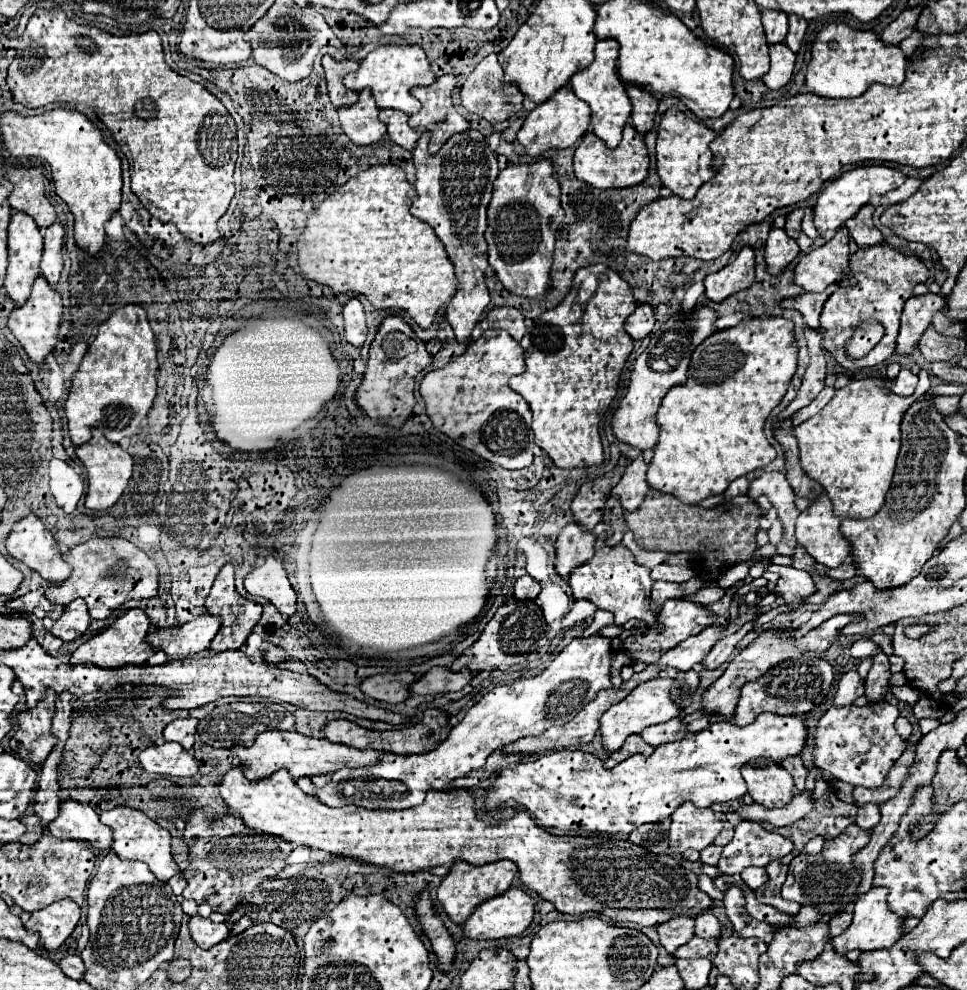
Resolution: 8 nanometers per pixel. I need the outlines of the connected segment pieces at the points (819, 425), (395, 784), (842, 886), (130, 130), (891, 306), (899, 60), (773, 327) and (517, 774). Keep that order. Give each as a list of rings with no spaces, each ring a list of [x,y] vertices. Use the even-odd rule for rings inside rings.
[[[921,370],[914,395],[894,395],[882,379],[860,379],[838,389],[828,405],[794,429],[800,445],[800,465],[828,493],[834,513],[850,519],[870,519],[878,513],[892,485],[900,451],[900,423],[904,413],[930,389],[930,375]]]
[[[600,635],[576,637],[546,671],[512,685],[498,685],[486,693],[464,719],[450,731],[444,743],[422,755],[382,755],[376,765],[342,767],[330,783],[316,787],[314,795],[328,807],[358,805],[366,809],[408,809],[420,805],[430,787],[444,789],[450,781],[464,777],[472,769],[484,767],[488,755],[526,735],[542,735],[552,725],[564,725],[578,715],[598,691],[610,687],[610,639]]]
[[[850,825],[844,833],[840,833],[834,839],[828,839],[822,847],[820,853],[816,855],[798,855],[790,863],[788,877],[782,885],[782,897],[796,901],[800,905],[812,905],[822,909],[824,915],[840,915],[856,901],[858,885],[860,885],[860,875],[852,875],[854,863],[852,857],[858,853],[862,847],[870,843],[870,831],[860,829],[858,825]]]
[[[36,9],[36,13],[30,17],[30,21],[26,25],[26,31],[22,33],[22,41],[20,41],[18,51],[16,51],[16,57],[8,67],[8,85],[10,85],[10,91],[14,95],[14,101],[22,103],[24,107],[44,107],[48,103],[92,107],[94,113],[100,117],[100,121],[112,131],[118,145],[126,153],[130,153],[130,157],[132,157],[130,159],[132,191],[142,201],[142,205],[150,211],[150,215],[154,215],[156,219],[160,219],[164,223],[168,223],[168,221],[174,223],[186,237],[190,237],[196,243],[212,243],[212,241],[220,239],[218,219],[226,213],[226,209],[228,209],[228,205],[230,205],[230,201],[234,197],[234,177],[232,177],[232,173],[234,173],[234,163],[236,163],[236,123],[230,117],[230,113],[226,111],[226,107],[212,93],[208,93],[200,83],[194,83],[188,77],[182,77],[182,75],[174,73],[166,65],[164,53],[162,53],[162,41],[160,41],[156,31],[116,37],[116,35],[110,35],[106,31],[100,31],[98,27],[78,25],[76,21],[68,19],[62,9],[50,9],[50,11],[48,9]]]
[[[874,245],[874,247],[860,247],[850,257],[850,269],[856,279],[854,287],[838,287],[828,301],[824,303],[824,309],[820,313],[820,327],[824,331],[824,349],[836,359],[840,367],[853,373],[856,369],[874,367],[894,353],[894,341],[898,337],[900,329],[900,315],[904,309],[904,303],[914,297],[914,287],[918,283],[928,281],[928,269],[916,255],[904,255],[890,245]],[[862,319],[876,319],[884,325],[885,333],[880,342],[864,357],[858,361],[850,361],[846,357],[844,347],[846,341],[852,337],[854,327]]]
[[[830,23],[820,29],[812,45],[812,59],[806,69],[806,91],[828,97],[848,99],[862,95],[870,83],[896,87],[904,81],[906,57],[900,47],[884,45],[872,31],[856,31],[846,23]]]
[[[756,317],[756,319],[742,319],[736,327],[730,327],[730,329],[724,329],[724,331],[716,331],[712,333],[708,339],[704,339],[692,353],[692,359],[690,359],[690,367],[688,367],[688,379],[686,383],[682,385],[676,385],[672,387],[666,397],[662,399],[660,403],[660,409],[658,409],[658,415],[656,415],[656,423],[658,423],[658,429],[660,429],[660,437],[658,437],[658,445],[654,449],[654,457],[652,457],[652,463],[648,467],[648,485],[660,493],[668,493],[668,495],[674,495],[678,497],[680,501],[688,503],[688,505],[696,505],[700,503],[702,499],[706,497],[712,497],[712,495],[720,495],[728,489],[728,485],[750,473],[750,471],[756,471],[756,469],[762,469],[766,467],[774,457],[776,457],[776,451],[774,447],[768,443],[766,435],[764,435],[764,423],[766,423],[766,417],[770,415],[770,411],[782,401],[782,397],[786,395],[788,391],[788,383],[796,371],[796,357],[798,357],[798,347],[796,347],[796,339],[794,339],[794,325],[792,321],[784,319],[784,317]]]
[[[760,713],[760,717],[746,725],[738,727],[730,721],[718,721],[712,723],[710,729],[704,729],[700,733],[694,733],[692,737],[666,743],[654,749],[650,757],[634,755],[626,761],[618,763],[614,769],[606,769],[598,757],[584,751],[554,751],[550,755],[538,757],[536,761],[524,761],[516,767],[508,767],[500,771],[486,795],[484,809],[494,815],[500,809],[506,807],[510,799],[516,799],[520,805],[524,805],[534,821],[540,827],[554,827],[560,831],[596,831],[596,833],[630,833],[636,827],[644,823],[658,823],[666,817],[670,817],[684,801],[692,801],[696,807],[710,807],[712,803],[724,803],[732,799],[740,799],[746,793],[746,783],[740,775],[740,769],[748,763],[754,763],[758,767],[758,761],[762,757],[770,763],[780,765],[784,759],[800,755],[804,749],[804,743],[808,741],[808,727],[798,715],[772,715],[772,713]]]

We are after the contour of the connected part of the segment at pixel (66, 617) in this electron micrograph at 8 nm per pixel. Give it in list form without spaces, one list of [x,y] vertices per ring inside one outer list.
[[[74,599],[70,605],[66,605],[60,619],[56,619],[56,621],[42,619],[42,621],[44,621],[44,629],[48,633],[52,633],[54,637],[60,637],[62,641],[72,641],[72,639],[80,637],[82,633],[86,633],[88,625],[90,625],[90,615],[86,609],[86,601]]]

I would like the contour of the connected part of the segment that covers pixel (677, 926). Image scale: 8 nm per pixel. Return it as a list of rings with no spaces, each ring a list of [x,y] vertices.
[[[674,917],[662,925],[658,925],[660,943],[668,953],[674,953],[680,945],[688,943],[694,937],[694,919],[690,917]]]

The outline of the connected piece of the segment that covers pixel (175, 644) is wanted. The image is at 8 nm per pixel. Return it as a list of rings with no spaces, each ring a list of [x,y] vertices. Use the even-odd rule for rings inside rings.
[[[204,613],[180,627],[156,629],[146,637],[146,641],[154,649],[164,651],[168,661],[176,661],[210,649],[210,641],[218,633],[218,629],[220,629],[218,617],[210,617],[208,613]]]

